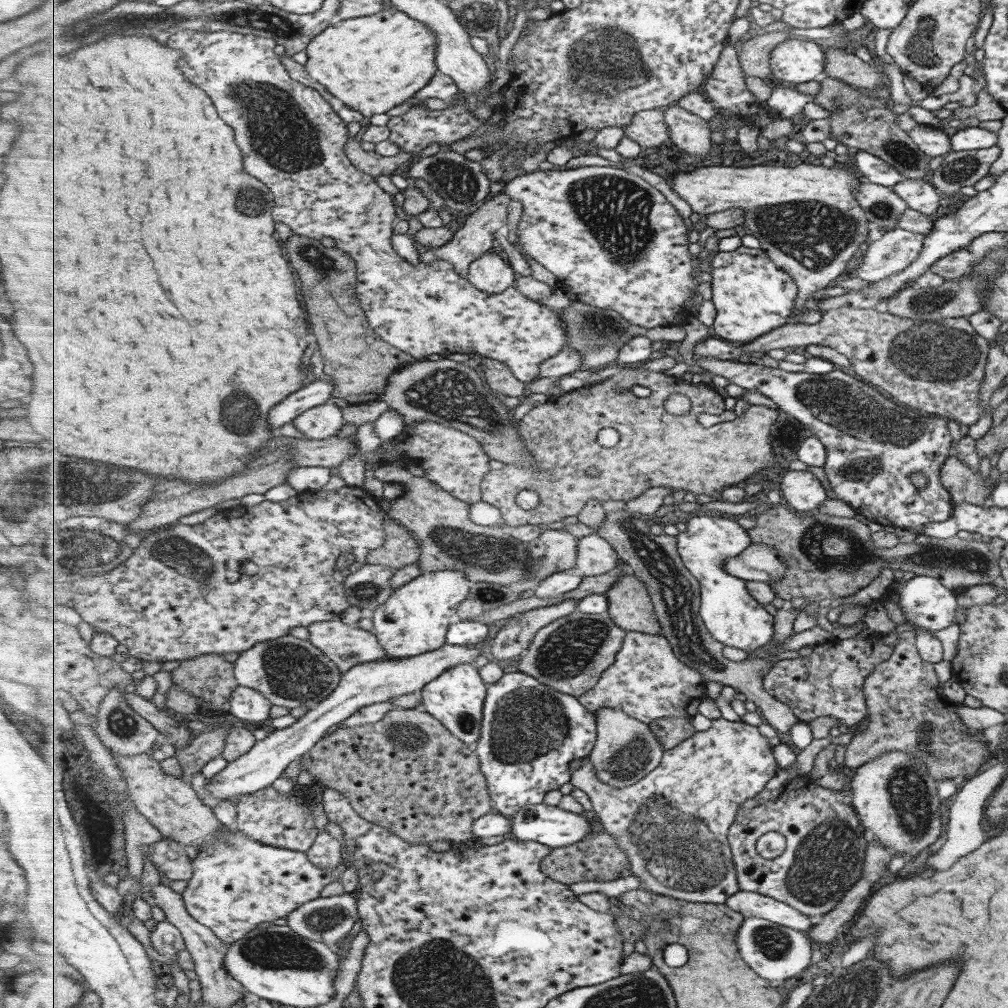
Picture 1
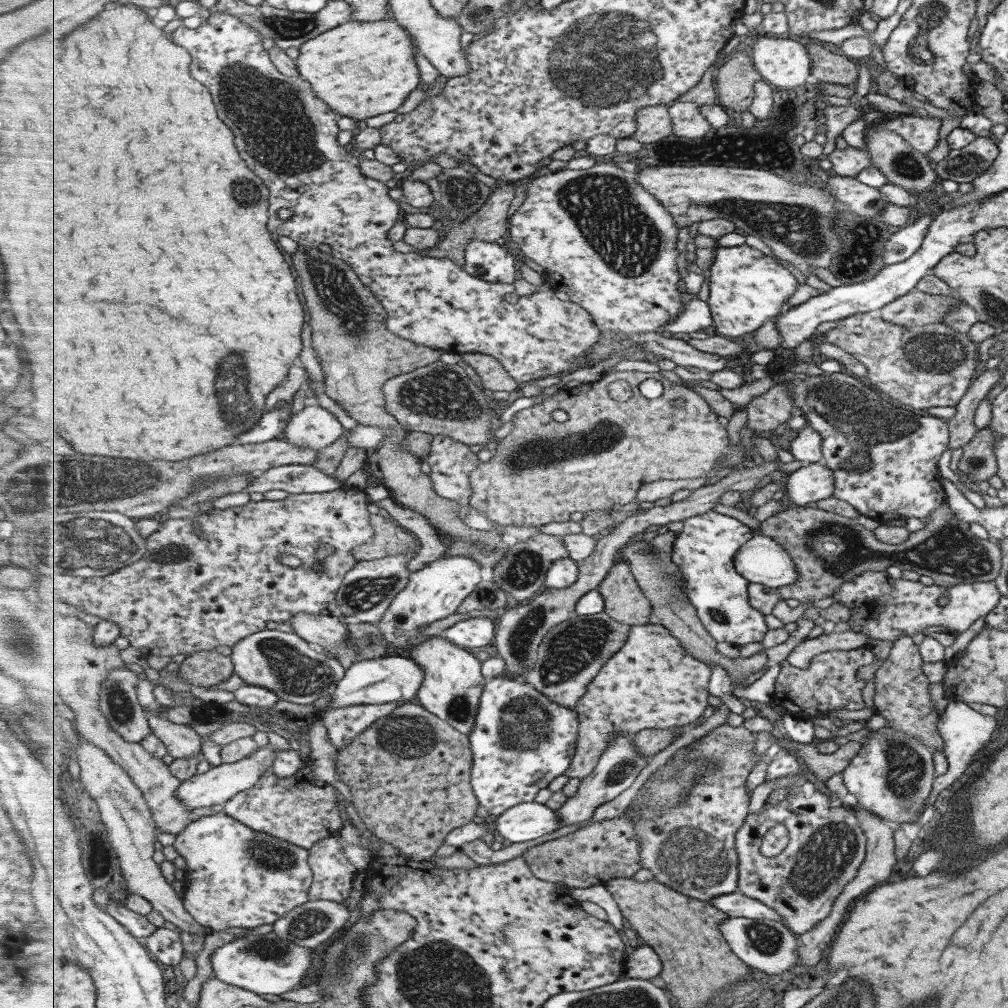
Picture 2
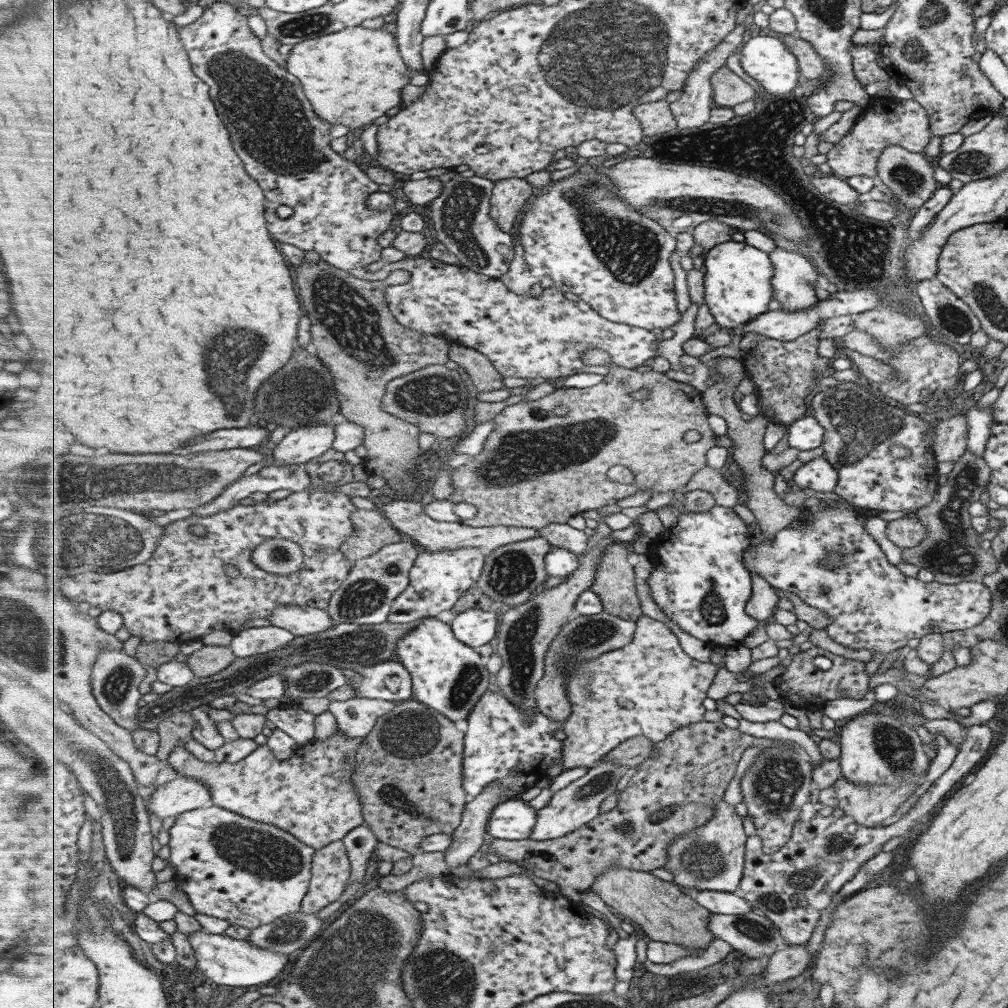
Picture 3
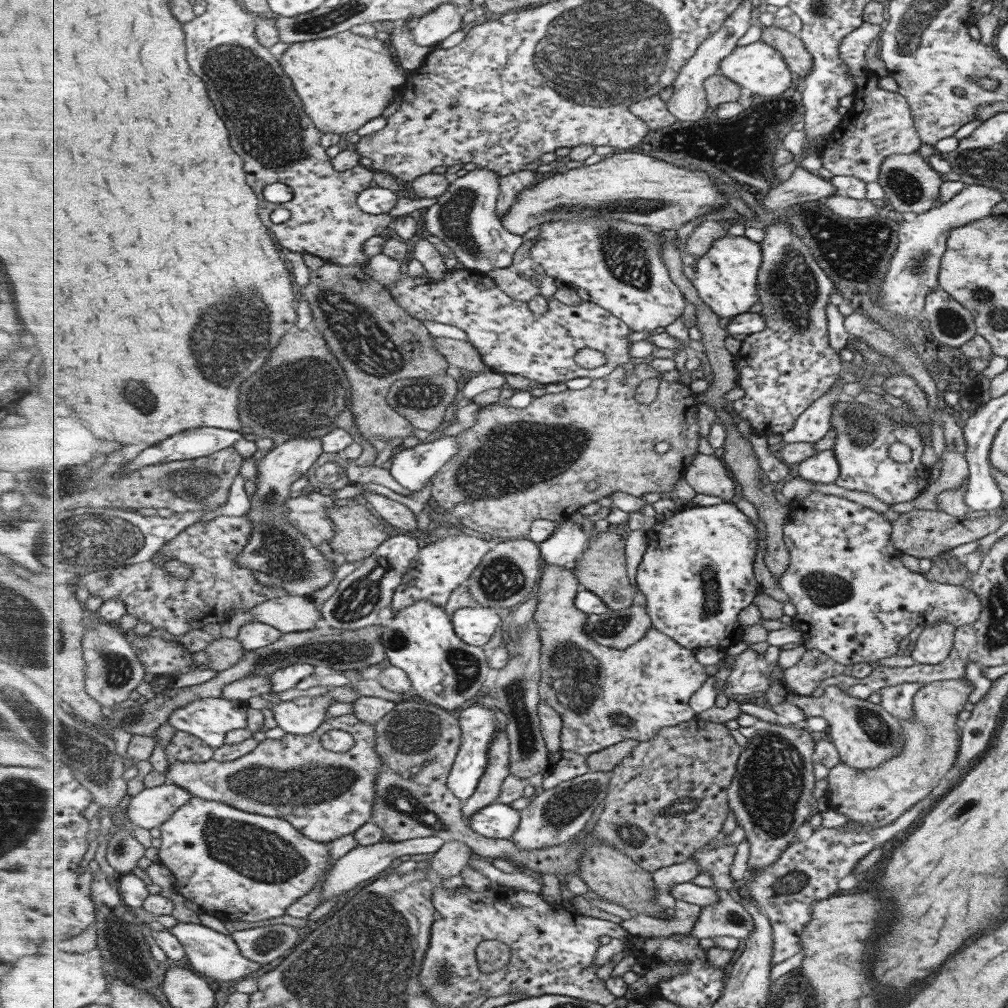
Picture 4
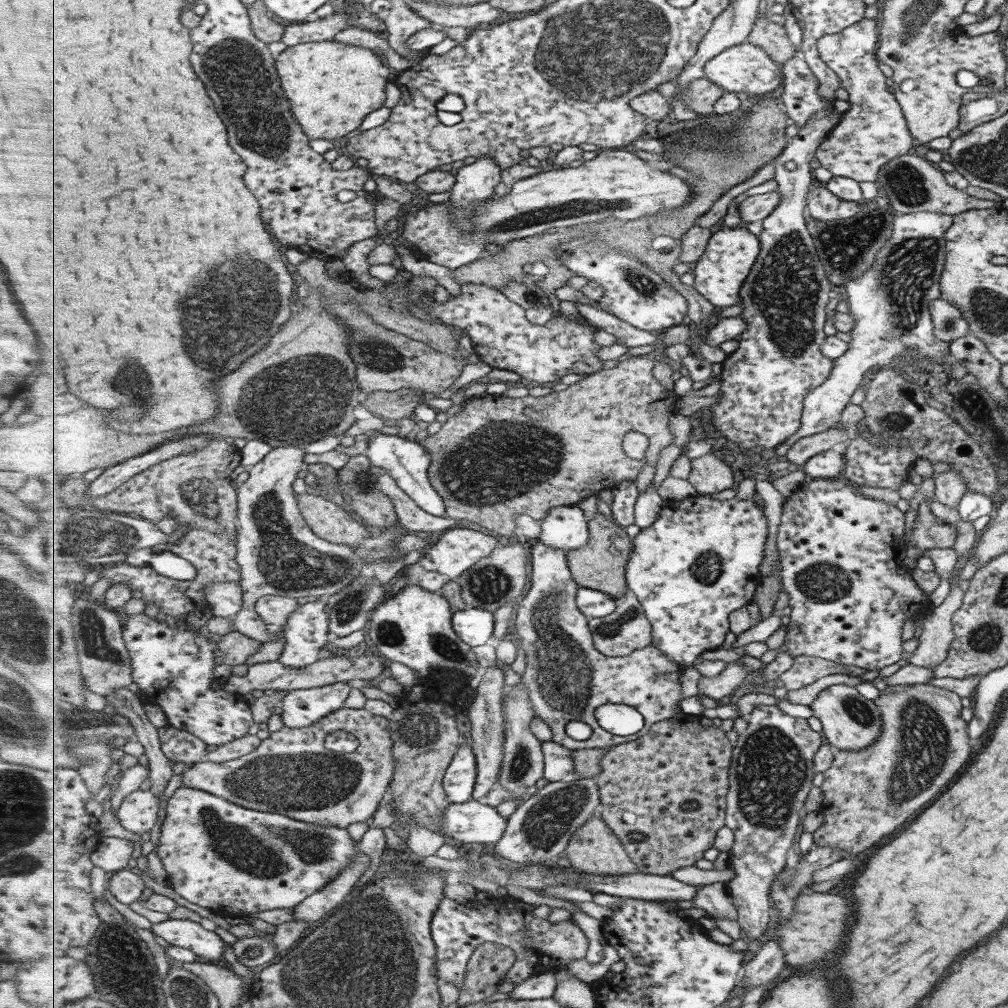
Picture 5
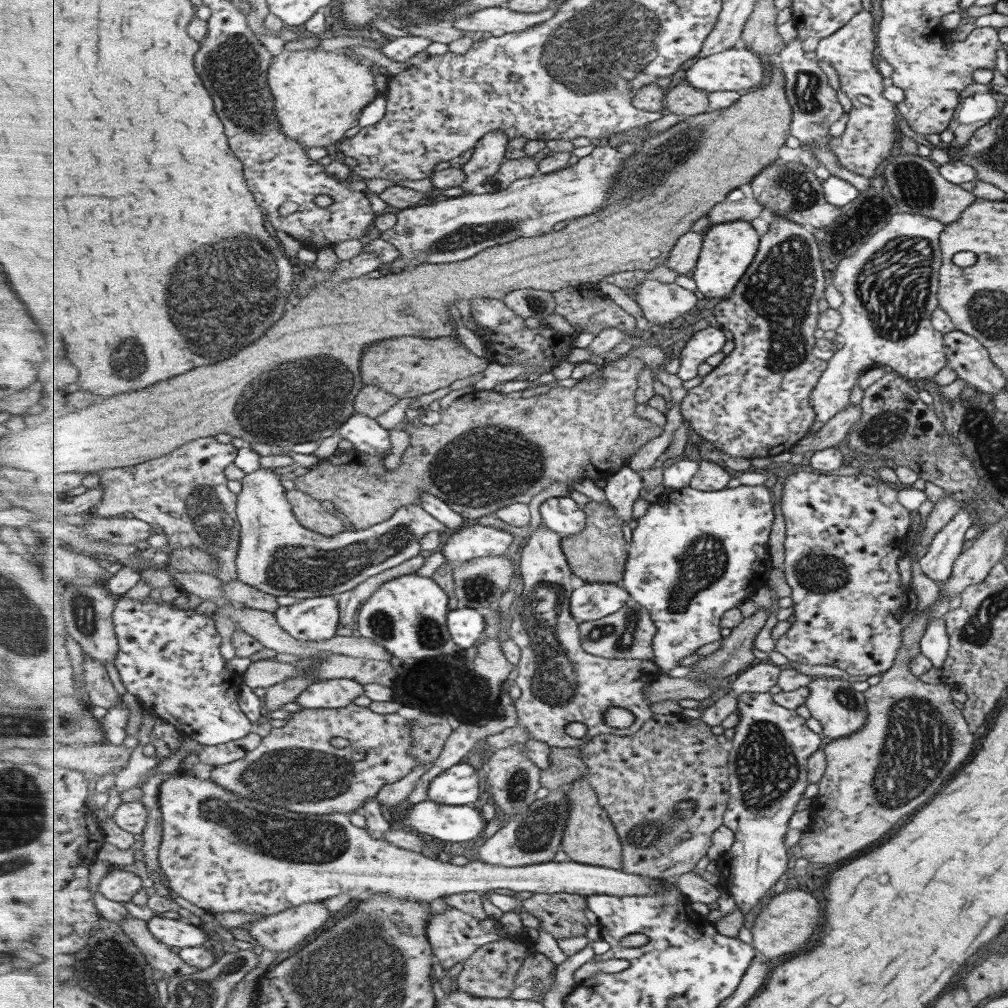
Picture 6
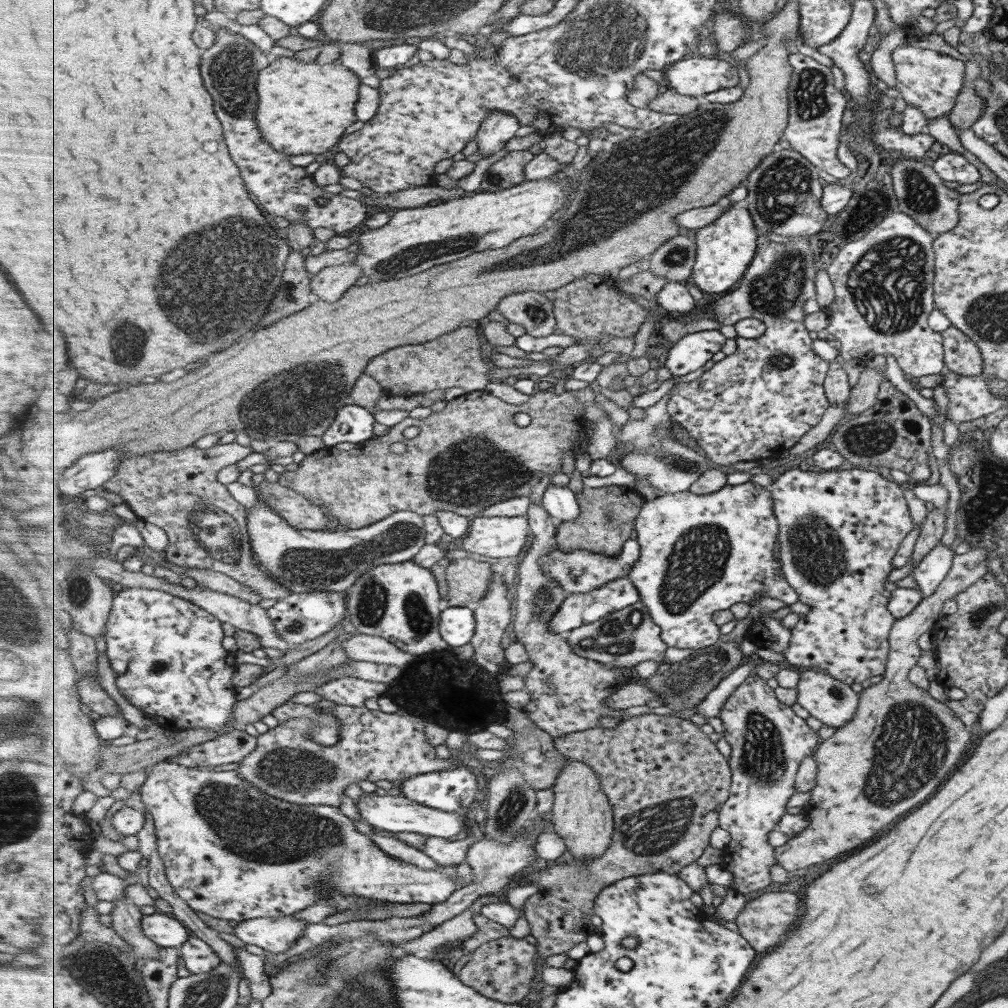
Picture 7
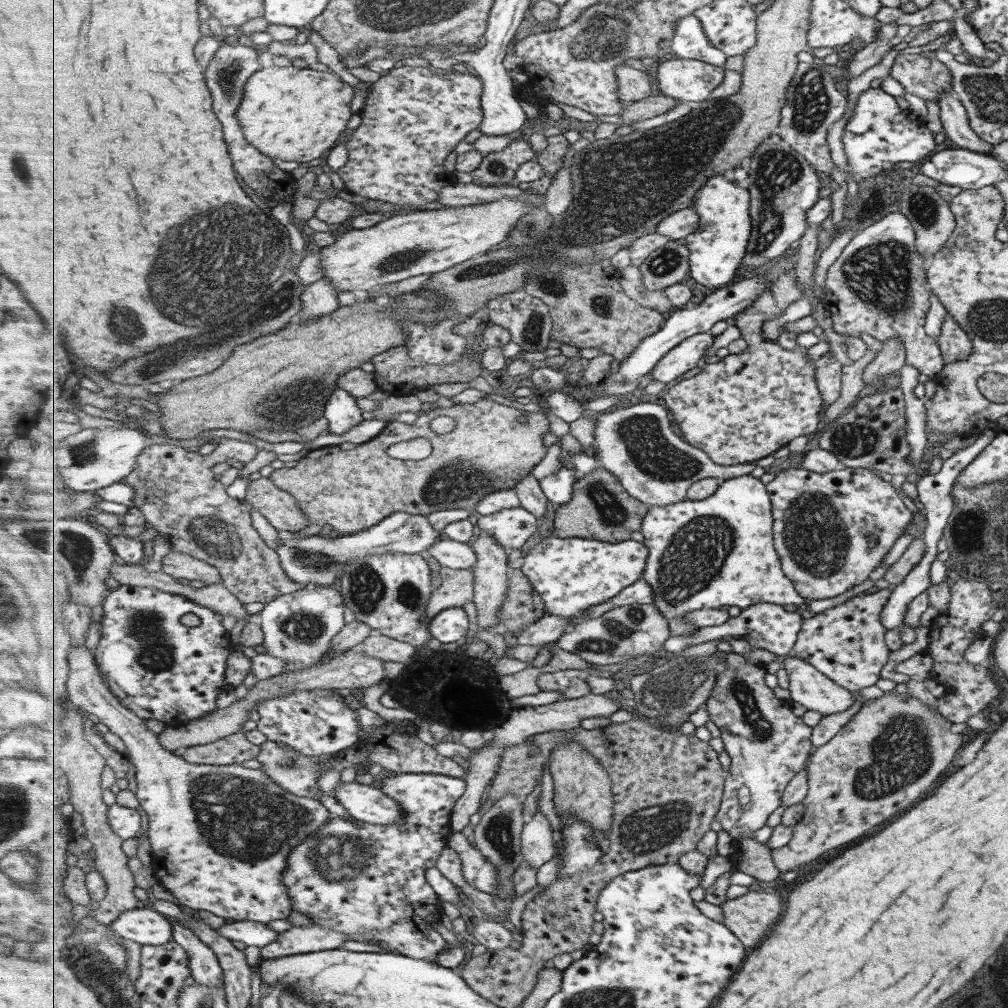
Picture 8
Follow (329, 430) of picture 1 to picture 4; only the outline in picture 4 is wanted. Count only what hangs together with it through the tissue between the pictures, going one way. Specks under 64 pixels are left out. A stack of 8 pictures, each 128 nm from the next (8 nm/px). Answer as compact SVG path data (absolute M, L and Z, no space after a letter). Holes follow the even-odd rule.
M322 437L293 438L277 443L276 447L258 462L256 491L249 497L251 503L247 512L250 514L250 520L254 522L254 532L244 552L239 556L239 562L245 569L250 569L263 586L278 586L288 590L290 594L307 597L335 580L335 570L342 561L337 564L329 562L327 556L317 550L317 545L286 515L291 484L297 482L323 452Z

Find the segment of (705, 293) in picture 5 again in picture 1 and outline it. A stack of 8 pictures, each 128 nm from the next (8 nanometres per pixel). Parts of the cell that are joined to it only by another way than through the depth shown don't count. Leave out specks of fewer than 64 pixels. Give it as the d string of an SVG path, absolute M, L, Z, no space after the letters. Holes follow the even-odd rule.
M741 245L734 251L716 252L712 266L712 302L718 313L712 327L718 338L747 345L791 322L799 288L765 249Z

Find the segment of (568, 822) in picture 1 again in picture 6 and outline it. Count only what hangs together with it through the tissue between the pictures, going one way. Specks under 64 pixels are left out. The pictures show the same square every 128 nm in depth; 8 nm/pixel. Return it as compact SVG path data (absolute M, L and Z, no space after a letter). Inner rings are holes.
M429 798L426 801L415 803L412 808L401 812L395 823L399 823L400 828L423 832L429 837L448 842L470 842L470 844L481 837L487 826L487 821L483 818L481 810L480 812L476 811L472 805L444 805L431 801Z

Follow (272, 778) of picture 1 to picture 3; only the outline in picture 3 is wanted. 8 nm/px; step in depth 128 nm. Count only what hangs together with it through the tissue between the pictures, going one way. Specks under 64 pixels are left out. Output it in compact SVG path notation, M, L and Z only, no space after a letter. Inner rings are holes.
M395 657L356 673L348 682L357 692L355 697L378 698L399 703L414 698L411 673L402 661ZM181 777L154 790L147 802L147 809L162 821L163 818L177 817L189 810L210 807L214 804L212 800L209 785L193 777Z

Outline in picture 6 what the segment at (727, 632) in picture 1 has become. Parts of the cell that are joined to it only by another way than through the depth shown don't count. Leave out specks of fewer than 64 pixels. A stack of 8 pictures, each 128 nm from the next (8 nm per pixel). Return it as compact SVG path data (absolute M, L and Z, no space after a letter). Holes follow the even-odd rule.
M739 485L735 488L724 488L716 491L702 491L691 486L674 492L663 492L657 500L649 506L647 514L637 520L638 525L635 530L630 532L632 541L630 542L630 555L626 564L626 572L621 582L630 593L633 599L642 604L647 610L650 610L654 623L658 627L658 633L654 638L654 647L656 654L656 664L664 672L669 672L673 668L679 666L679 660L691 656L697 652L701 646L711 644L722 640L721 628L722 618L731 609L739 606L743 600L747 600L753 596L759 588L769 586L771 567L769 554L767 554L767 544L769 544L769 536L771 536L771 528L775 522L775 504L773 504L773 494L767 485L746 486Z

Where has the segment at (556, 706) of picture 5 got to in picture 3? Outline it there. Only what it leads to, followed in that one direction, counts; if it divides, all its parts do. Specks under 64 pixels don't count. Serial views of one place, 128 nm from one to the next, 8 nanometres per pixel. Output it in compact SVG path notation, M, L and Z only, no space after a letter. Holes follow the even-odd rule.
M642 616L637 621L636 635L630 645L590 661L578 659L578 663L572 666L572 673L566 680L566 694L571 701L572 713L565 721L563 770L577 766L591 768L630 738L646 736L659 744L677 729L703 721L703 700L708 697L721 665L691 658L667 624L649 616Z

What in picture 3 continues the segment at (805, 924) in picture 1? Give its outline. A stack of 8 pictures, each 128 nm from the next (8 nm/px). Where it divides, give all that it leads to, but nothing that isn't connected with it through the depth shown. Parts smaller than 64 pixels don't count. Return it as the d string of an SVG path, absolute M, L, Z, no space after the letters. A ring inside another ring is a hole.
M698 892L694 899L713 913L728 915L745 915L751 912L752 904L741 895L731 892Z

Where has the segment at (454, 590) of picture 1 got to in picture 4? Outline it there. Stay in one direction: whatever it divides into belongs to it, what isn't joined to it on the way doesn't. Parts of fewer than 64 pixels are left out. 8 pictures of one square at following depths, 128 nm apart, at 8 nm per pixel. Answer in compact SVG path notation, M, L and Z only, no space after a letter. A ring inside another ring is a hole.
M463 533L444 539L438 539L430 545L425 545L411 566L403 575L403 582L396 590L391 604L393 614L402 612L417 601L431 601L437 603L442 609L450 601L451 593L458 586L467 583L473 572L482 564L483 558L493 549L495 542L478 533Z

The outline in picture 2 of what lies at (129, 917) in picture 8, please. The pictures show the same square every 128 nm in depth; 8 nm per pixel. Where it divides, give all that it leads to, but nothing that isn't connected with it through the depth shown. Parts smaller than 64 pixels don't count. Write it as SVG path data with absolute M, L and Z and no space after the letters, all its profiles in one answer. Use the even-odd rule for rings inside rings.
M272 931L261 935L239 937L214 950L210 958L217 978L227 984L256 992L257 994L285 994L303 986L307 972L313 970L313 949L299 946L290 938L279 939Z

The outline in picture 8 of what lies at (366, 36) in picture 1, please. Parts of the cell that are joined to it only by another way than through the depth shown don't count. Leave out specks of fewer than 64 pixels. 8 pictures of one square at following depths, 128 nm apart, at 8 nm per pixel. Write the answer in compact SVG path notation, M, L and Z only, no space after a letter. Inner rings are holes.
M270 66L258 70L246 84L246 96L239 107L247 138L271 158L287 162L311 162L324 157L348 131L353 116L353 86L336 74L307 67Z

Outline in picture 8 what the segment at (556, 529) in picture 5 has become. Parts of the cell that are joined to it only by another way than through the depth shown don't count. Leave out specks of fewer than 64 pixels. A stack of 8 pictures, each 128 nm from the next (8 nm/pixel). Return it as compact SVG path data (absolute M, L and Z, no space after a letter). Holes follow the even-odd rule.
M568 462L551 476L543 477L540 485L555 509L572 499L578 472Z

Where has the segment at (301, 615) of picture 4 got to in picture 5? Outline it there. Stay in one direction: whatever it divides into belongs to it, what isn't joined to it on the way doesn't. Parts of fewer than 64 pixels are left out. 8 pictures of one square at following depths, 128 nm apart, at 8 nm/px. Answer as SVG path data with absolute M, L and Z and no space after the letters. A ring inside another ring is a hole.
M214 582L204 590L214 616L232 618L243 608L244 592L240 583ZM267 595L256 602L256 611L263 625L269 624L270 627L280 629L287 624L290 614L300 606L295 597Z

